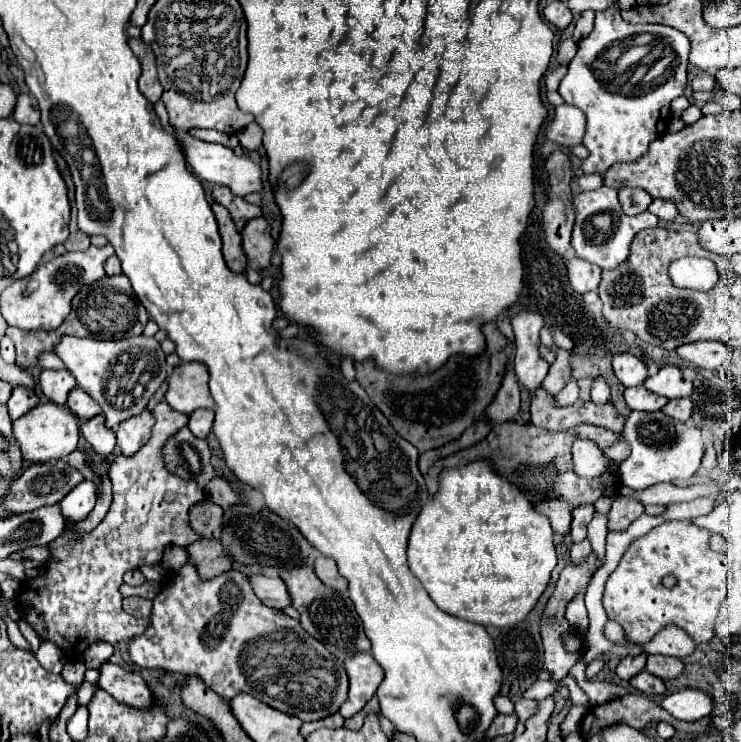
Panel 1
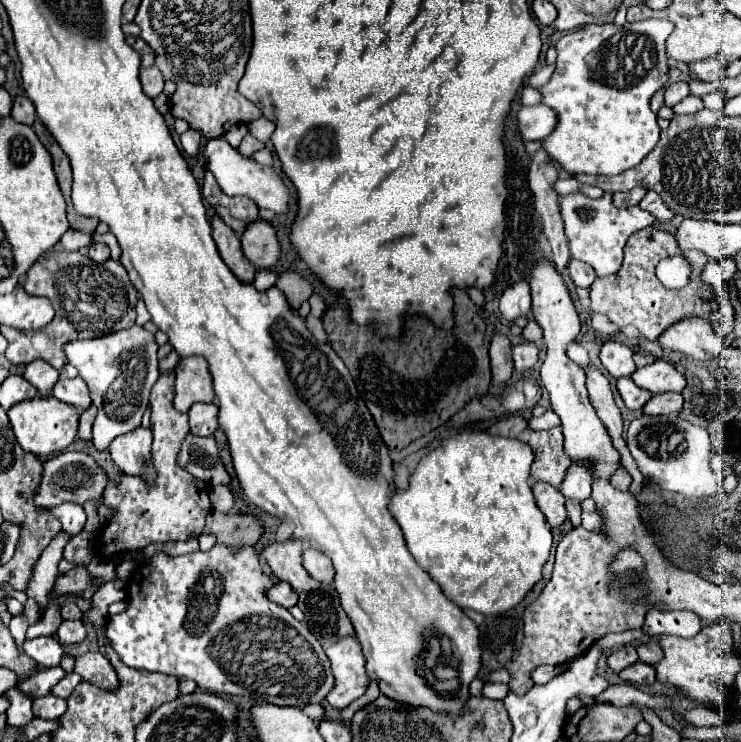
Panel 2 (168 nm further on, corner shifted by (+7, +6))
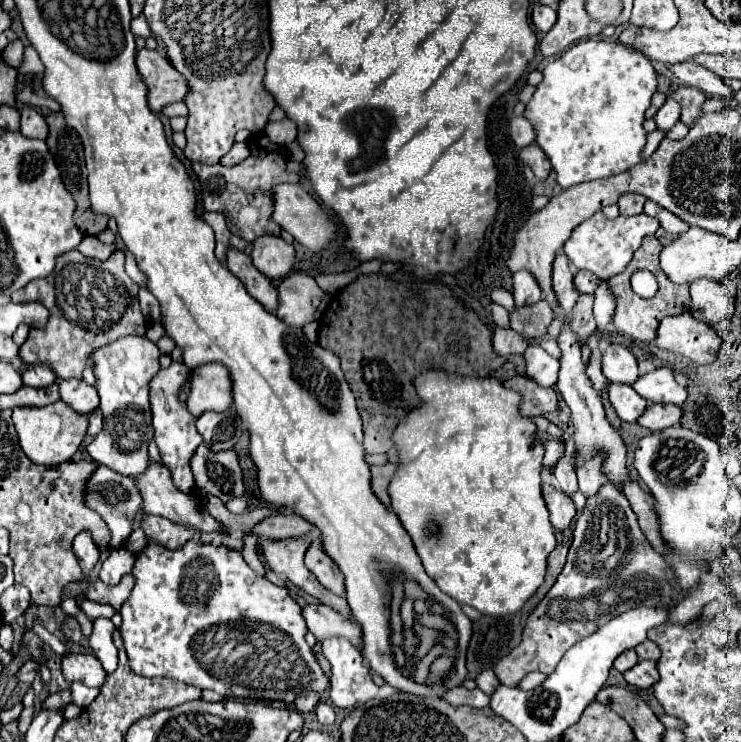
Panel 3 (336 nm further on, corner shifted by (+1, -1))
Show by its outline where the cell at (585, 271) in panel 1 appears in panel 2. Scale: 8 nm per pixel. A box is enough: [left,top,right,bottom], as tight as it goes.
[569,259,597,287]

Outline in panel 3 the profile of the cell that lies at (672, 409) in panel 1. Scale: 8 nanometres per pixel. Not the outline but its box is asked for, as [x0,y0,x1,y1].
[637,404,683,432]

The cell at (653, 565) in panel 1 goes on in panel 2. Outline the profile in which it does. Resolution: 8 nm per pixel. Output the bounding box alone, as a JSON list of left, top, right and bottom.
[611,549,643,573]

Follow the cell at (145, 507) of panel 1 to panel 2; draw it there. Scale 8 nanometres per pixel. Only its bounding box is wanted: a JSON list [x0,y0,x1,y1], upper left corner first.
[97,371,211,553]

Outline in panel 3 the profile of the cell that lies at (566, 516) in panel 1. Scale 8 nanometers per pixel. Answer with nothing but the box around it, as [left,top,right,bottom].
[543,484,575,532]

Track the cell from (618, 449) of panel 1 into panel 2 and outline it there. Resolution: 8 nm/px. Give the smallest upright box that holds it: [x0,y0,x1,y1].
[529,411,561,431]

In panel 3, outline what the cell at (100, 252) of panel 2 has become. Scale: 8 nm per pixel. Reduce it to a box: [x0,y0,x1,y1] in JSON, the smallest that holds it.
[77,236,117,262]

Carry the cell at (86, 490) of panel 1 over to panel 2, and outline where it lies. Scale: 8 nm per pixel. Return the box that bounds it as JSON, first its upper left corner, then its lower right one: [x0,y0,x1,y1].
[51,503,85,537]

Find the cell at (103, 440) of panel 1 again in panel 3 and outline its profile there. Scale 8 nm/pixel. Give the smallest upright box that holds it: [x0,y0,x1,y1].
[87,408,103,436]

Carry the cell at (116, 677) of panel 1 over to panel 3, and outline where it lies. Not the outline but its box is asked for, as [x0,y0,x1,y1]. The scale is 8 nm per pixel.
[61,654,107,688]

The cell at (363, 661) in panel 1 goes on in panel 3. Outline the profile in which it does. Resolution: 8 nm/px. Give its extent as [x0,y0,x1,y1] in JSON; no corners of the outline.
[321,638,397,710]

